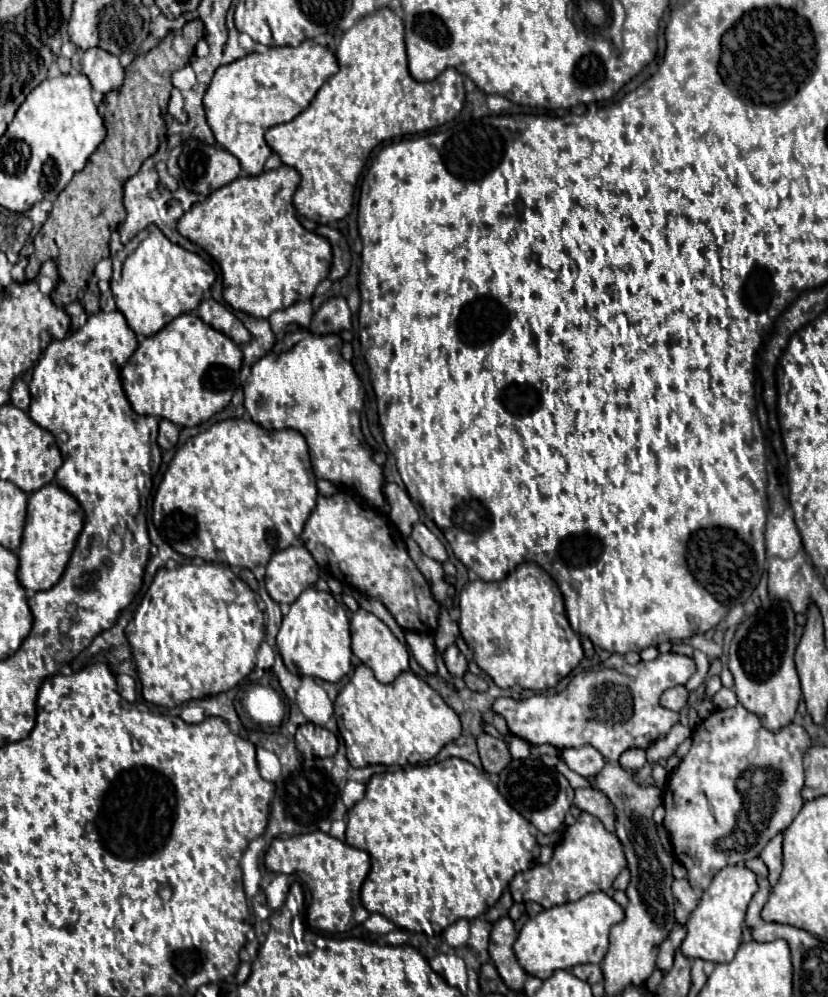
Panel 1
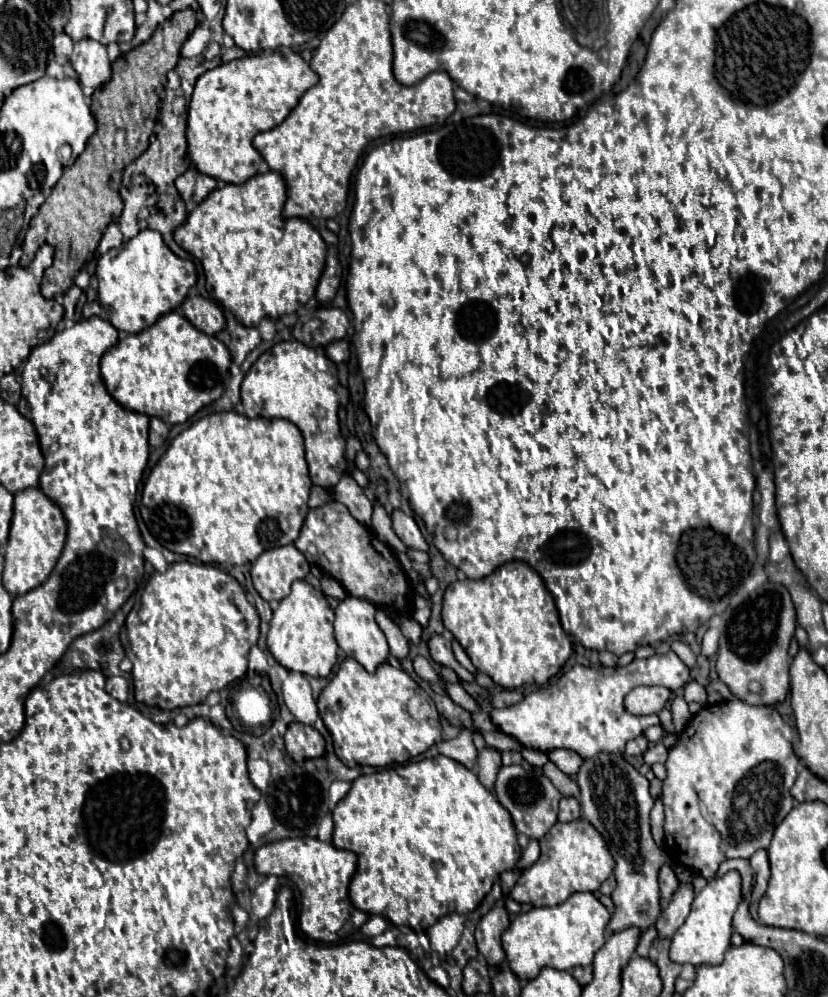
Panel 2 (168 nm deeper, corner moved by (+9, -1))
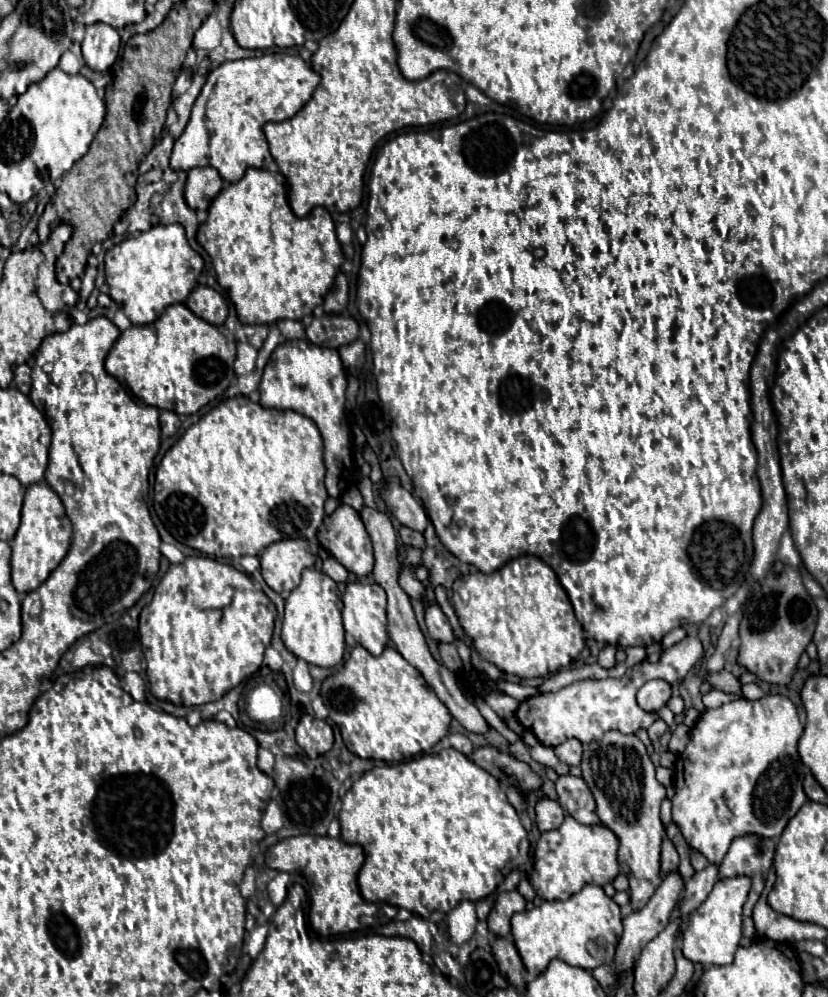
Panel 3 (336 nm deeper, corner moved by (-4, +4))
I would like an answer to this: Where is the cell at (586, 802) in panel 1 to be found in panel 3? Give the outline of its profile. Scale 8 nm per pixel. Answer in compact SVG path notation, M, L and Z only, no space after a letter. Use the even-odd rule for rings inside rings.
M536 745L536 747L530 749L530 755L532 755L534 761L538 761L538 763L542 763L542 765L550 765L558 775L566 775L566 773L570 771L570 767L556 757L556 753L554 753L552 747Z

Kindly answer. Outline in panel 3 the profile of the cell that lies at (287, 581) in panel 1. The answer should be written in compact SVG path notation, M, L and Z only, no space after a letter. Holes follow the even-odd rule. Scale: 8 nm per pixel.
M284 539L264 549L260 555L262 577L276 591L292 591L300 585L304 569L314 567L318 545L308 539Z

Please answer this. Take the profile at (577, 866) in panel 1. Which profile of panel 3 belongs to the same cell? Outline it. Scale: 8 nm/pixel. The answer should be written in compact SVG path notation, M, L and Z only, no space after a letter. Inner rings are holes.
M566 815L564 823L558 829L542 833L536 845L536 861L530 875L530 885L544 901L564 901L588 883L602 887L606 883L612 883L614 877L620 873L616 853L618 839L608 827L582 825Z

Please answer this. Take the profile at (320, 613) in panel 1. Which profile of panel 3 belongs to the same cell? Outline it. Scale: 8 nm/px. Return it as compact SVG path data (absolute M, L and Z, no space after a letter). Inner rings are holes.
M304 569L302 583L286 599L282 623L282 641L286 649L318 667L336 667L344 657L344 627L342 627L342 595L338 585L316 569Z

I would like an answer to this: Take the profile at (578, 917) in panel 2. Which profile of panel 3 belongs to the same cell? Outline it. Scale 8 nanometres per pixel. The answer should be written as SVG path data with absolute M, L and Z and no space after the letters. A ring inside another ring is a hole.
M586 885L568 901L544 901L542 905L516 913L512 917L512 939L522 957L528 975L538 977L546 971L552 959L562 959L568 965L594 969L610 965L618 937L610 927L612 899L598 885Z

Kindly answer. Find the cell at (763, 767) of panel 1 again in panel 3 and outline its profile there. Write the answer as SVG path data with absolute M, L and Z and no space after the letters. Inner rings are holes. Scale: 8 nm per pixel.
M766 695L758 701L738 697L718 709L706 709L690 731L690 741L684 753L676 759L674 769L674 797L672 817L680 827L686 843L700 851L710 863L720 865L732 839L740 835L760 835L766 839L778 839L786 823L806 803L802 789L804 763L798 755L798 741L804 727L798 719L794 703L786 695ZM724 791L732 791L738 797L724 797Z

